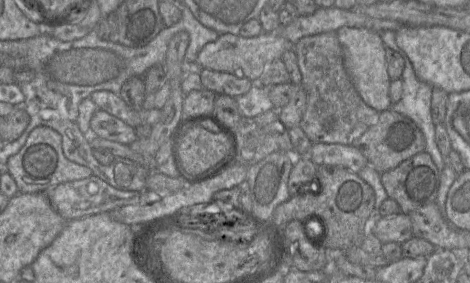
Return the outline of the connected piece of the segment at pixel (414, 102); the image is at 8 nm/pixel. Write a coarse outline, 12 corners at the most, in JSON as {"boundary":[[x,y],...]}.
{"boundary":[[379,31],[404,60],[402,97],[389,109],[421,130],[425,151],[441,172],[446,162],[435,141],[432,86],[417,78],[394,31]]}

